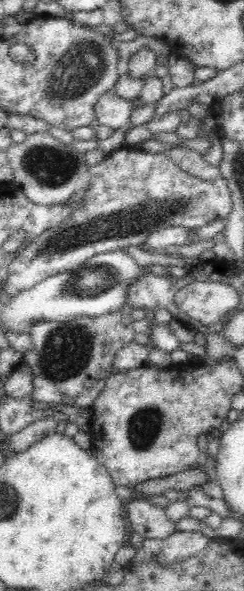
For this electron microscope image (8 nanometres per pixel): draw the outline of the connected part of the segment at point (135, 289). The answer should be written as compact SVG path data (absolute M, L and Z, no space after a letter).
M146 273L141 276L134 284L128 287L126 293L126 304L129 307L142 309L147 311L149 317L157 310L165 309L171 317L190 324L196 333L203 335L211 333L211 327L201 324L193 318L185 315L185 313L175 308L173 295L177 293L177 289L181 289L187 281L186 278L174 278L173 276L157 276Z

